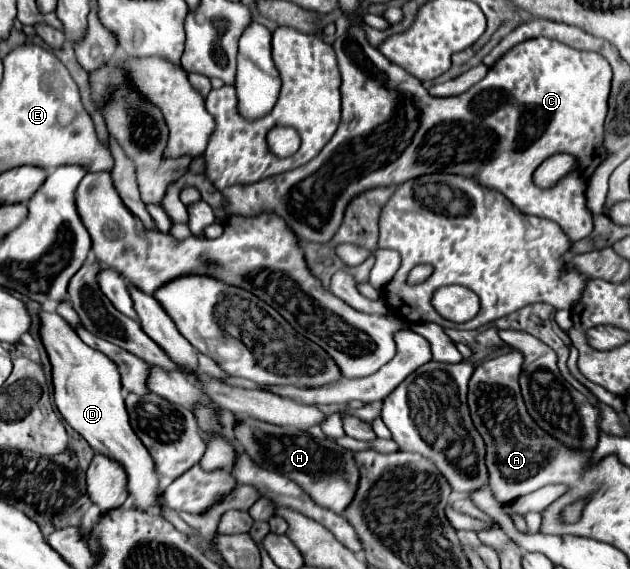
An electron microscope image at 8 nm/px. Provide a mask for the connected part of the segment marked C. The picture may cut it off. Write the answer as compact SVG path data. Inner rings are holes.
M353 22L347 30L347 38L335 40L333 48L343 76L341 124L333 138L305 166L249 186L225 188L223 194L227 198L227 208L215 210L217 218L223 218L223 214L255 216L267 210L283 216L301 240L329 242L341 226L347 204L359 196L359 192L379 186L399 186L423 174L451 172L471 178L475 176L475 180L481 184L503 192L523 214L533 214L557 222L571 242L577 242L593 232L593 216L587 208L585 192L589 178L607 158L607 150L603 148L603 122L607 116L607 98L611 88L611 66L601 54L581 52L549 38L525 40L513 46L503 58L499 58L489 68L487 76L471 90L453 98L433 98L415 76L373 48L359 24ZM555 152L575 156L579 166L561 178L553 188L543 190L535 186L533 172Z

